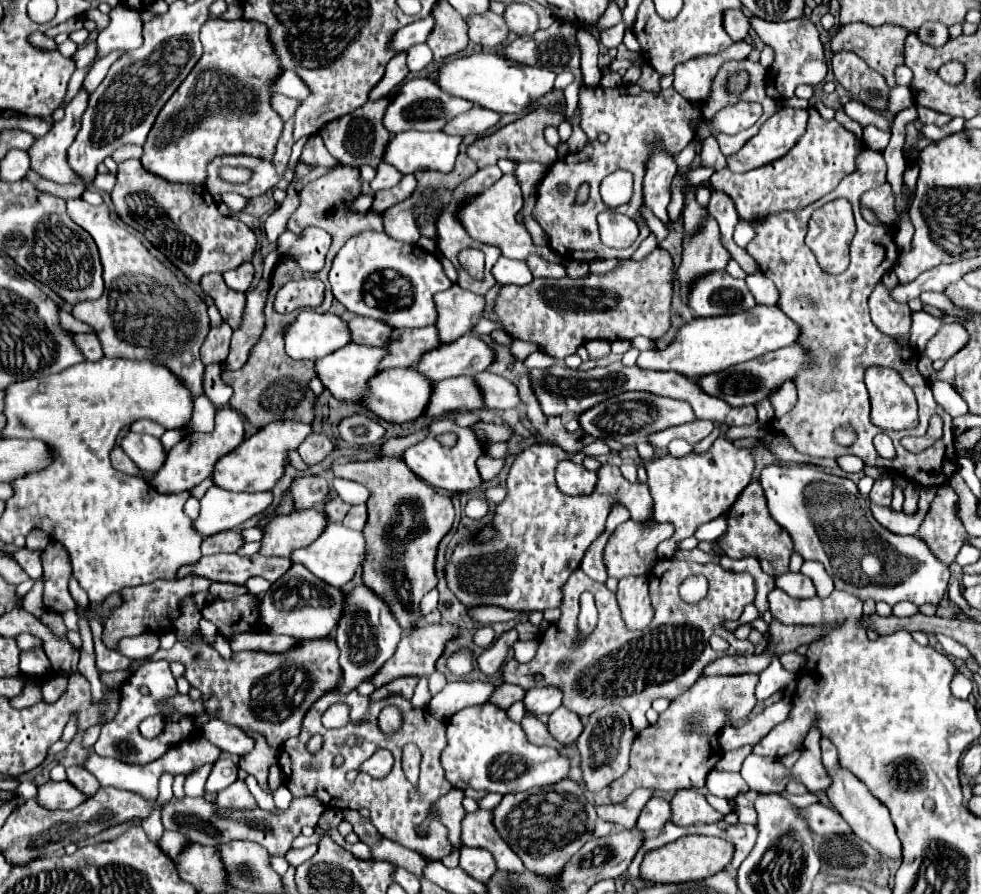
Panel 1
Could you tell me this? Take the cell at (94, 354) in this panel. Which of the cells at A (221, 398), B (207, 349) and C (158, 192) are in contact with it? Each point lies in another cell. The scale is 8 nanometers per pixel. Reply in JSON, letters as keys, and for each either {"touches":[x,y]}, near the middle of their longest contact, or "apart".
{"A":"apart","B":"apart","C":"apart"}

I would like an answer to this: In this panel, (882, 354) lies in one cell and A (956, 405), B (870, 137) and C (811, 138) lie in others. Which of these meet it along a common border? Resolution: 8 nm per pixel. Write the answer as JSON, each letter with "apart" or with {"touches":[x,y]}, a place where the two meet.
{"A":{"touches":[938,401]},"B":{"touches":[873,149]},"C":{"touches":[819,198]}}

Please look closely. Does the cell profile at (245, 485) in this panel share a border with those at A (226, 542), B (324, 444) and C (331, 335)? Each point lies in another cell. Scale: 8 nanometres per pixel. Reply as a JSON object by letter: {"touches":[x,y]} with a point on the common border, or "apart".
{"A":"apart","B":{"touches":[303,440]},"C":"apart"}

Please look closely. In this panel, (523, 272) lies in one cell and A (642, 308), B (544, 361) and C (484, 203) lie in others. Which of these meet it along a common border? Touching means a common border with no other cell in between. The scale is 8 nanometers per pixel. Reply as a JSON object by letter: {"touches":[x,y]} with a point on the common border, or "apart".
{"A":{"touches":[519,285]},"B":"apart","C":{"touches":[513,258]}}

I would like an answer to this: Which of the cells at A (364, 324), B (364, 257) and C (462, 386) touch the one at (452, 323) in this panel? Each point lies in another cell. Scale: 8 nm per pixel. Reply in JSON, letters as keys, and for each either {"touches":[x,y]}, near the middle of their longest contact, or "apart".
{"A":"apart","B":{"touches":[434,302]},"C":"apart"}

